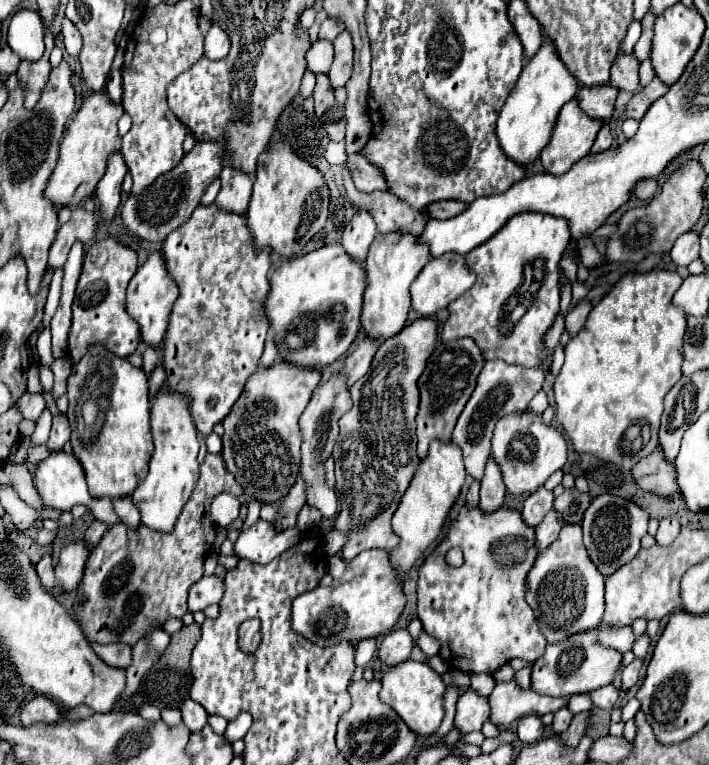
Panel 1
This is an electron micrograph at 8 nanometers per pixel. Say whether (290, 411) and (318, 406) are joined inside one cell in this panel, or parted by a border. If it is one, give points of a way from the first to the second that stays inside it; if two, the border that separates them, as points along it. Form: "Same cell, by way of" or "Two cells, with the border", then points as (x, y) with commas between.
Two cells, with the border (299, 477), (300, 448), (302, 445), (299, 421), (313, 396), (314, 390), (323, 380)

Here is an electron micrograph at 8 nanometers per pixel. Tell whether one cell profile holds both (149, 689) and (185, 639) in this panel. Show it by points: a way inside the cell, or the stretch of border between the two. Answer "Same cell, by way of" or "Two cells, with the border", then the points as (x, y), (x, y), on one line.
Same cell, by way of (172, 664)

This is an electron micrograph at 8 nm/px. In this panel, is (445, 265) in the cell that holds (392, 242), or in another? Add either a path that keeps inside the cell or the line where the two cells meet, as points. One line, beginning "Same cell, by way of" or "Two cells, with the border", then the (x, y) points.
Two cells, with the border (412, 309), (411, 285), (421, 272), (421, 269), (432, 258)

